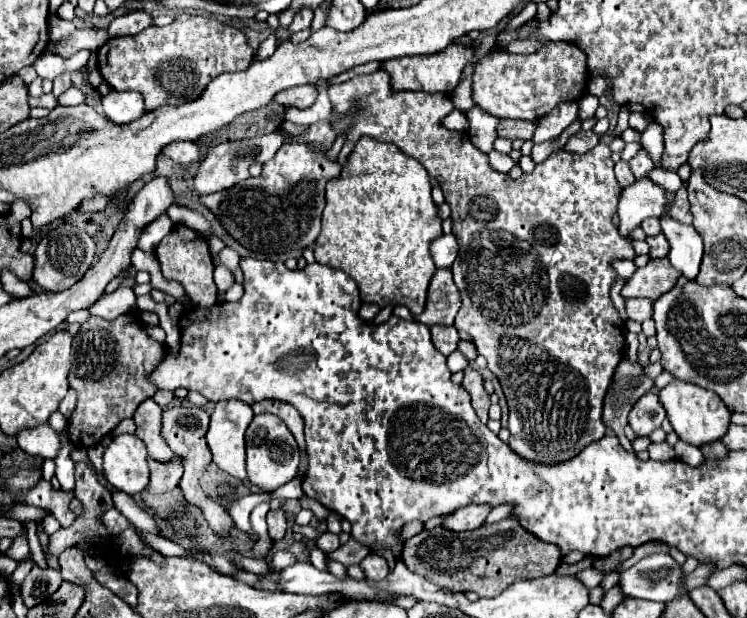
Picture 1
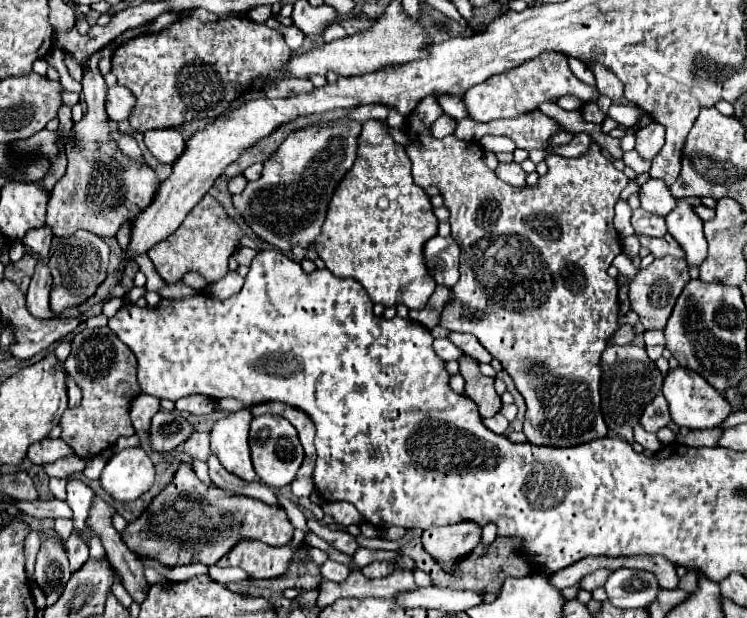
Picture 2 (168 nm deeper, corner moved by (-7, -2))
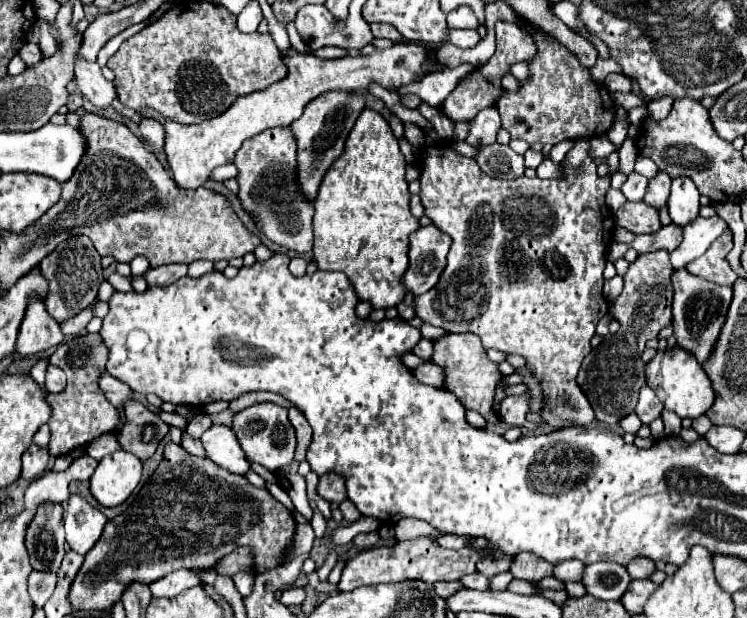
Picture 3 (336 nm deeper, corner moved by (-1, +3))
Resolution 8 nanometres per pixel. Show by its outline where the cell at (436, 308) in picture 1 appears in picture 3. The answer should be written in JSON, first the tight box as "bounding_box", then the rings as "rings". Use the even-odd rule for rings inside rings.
{"bounding_box":[397,293,415,321],"rings":[[[407,293],[407,295],[403,297],[403,301],[397,305],[397,313],[399,313],[399,317],[405,319],[405,321],[409,321],[409,319],[415,317],[415,311],[413,311],[413,295],[411,295],[411,293]]]}

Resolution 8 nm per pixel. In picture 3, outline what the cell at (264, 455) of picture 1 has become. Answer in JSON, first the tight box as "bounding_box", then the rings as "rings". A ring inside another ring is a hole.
{"bounding_box":[233,403,295,471],"rings":[[[259,403],[235,413],[233,431],[243,447],[247,459],[261,463],[269,471],[279,471],[293,461],[295,453],[295,429],[287,417],[287,409],[275,403]]]}

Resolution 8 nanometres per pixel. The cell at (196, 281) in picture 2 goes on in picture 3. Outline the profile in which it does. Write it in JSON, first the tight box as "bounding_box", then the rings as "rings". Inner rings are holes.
{"bounding_box":[188,260,214,278],"rings":[[[207,260],[193,261],[188,265],[188,276],[197,278],[214,270],[214,264]]]}

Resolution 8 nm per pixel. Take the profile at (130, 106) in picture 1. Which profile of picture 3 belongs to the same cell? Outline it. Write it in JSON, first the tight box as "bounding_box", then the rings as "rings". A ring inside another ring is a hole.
{"bounding_box":[75,55,117,109],"rings":[[[75,55],[75,81],[77,81],[77,89],[79,93],[89,99],[95,107],[103,109],[109,107],[111,101],[117,97],[113,83],[109,83],[103,75],[101,75],[101,67],[93,61],[83,61],[79,55]]]}

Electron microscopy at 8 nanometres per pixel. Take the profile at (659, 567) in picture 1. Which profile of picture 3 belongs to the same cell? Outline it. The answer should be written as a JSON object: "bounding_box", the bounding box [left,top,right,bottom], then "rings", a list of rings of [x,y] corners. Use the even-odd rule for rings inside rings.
{"bounding_box":[583,563,629,601],"rings":[[[591,563],[583,571],[583,585],[589,595],[605,601],[617,601],[629,587],[629,573],[617,563]]]}

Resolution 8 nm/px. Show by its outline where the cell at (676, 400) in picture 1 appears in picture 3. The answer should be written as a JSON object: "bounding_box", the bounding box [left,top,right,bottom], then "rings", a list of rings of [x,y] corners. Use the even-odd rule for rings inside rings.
{"bounding_box":[645,347,715,419],"rings":[[[679,347],[657,351],[655,357],[649,363],[645,363],[645,379],[647,379],[647,385],[661,399],[665,409],[677,413],[679,417],[697,419],[715,401],[715,393],[711,389],[711,379],[703,371],[703,367],[699,365],[699,361],[695,361],[695,357],[691,357],[691,353],[687,353],[685,349],[679,349]]]}

